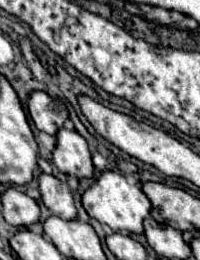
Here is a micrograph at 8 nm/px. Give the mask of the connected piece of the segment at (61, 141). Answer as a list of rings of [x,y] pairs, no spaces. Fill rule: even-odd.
[[[61,127],[57,131],[57,145],[53,149],[53,163],[59,171],[75,177],[91,177],[93,163],[87,141],[77,133]]]

